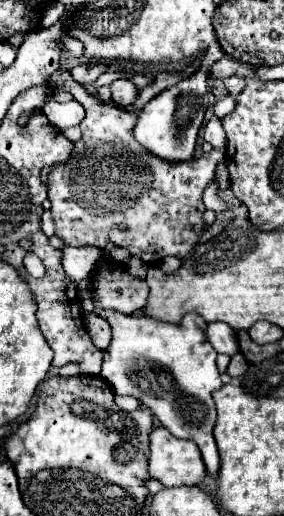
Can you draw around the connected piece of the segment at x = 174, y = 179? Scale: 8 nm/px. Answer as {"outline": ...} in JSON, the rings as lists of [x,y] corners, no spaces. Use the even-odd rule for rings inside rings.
{"outline":[[[59,69],[48,81],[51,87],[71,93],[78,103],[86,109],[86,117],[82,119],[82,137],[74,143],[72,155],[68,161],[60,165],[52,165],[48,173],[48,199],[52,201],[52,217],[56,225],[56,235],[64,239],[70,247],[94,245],[104,249],[106,241],[112,241],[118,247],[130,251],[132,257],[140,257],[146,265],[156,265],[164,257],[174,255],[184,259],[192,247],[198,243],[204,223],[204,203],[202,193],[206,185],[212,181],[216,165],[226,159],[224,151],[212,149],[204,157],[192,157],[192,161],[160,161],[160,157],[152,157],[134,137],[132,129],[136,127],[136,113],[120,109],[116,105],[100,101],[94,93],[84,89],[67,70]],[[120,225],[128,225],[128,231],[122,231]]]}

